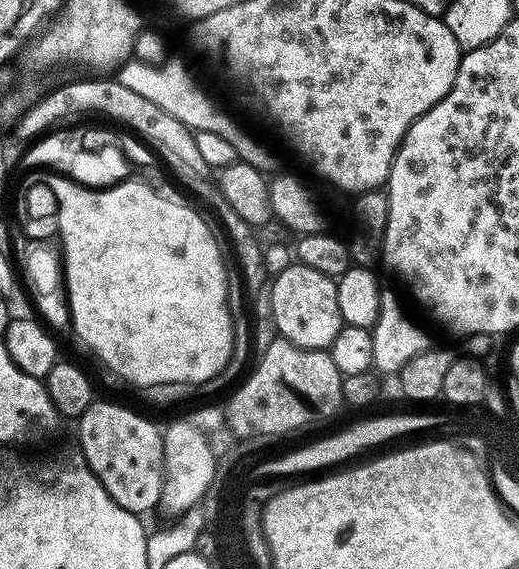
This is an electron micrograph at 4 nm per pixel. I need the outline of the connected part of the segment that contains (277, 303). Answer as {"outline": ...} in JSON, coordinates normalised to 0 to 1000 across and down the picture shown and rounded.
{"outline":[[[563,464],[524,490],[528,510],[522,513],[522,562],[534,571],[532,585],[570,608],[593,615],[624,615],[645,598],[659,576],[649,497],[640,487],[607,471],[582,464]]]}

